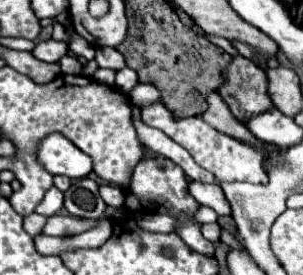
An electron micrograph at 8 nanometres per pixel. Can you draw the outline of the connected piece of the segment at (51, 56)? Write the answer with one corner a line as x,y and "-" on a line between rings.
41,41
35,45
35,49
31,51
35,55
35,59
39,61
45,61
45,63
57,63
65,53
67,53
67,45
61,43
61,41

